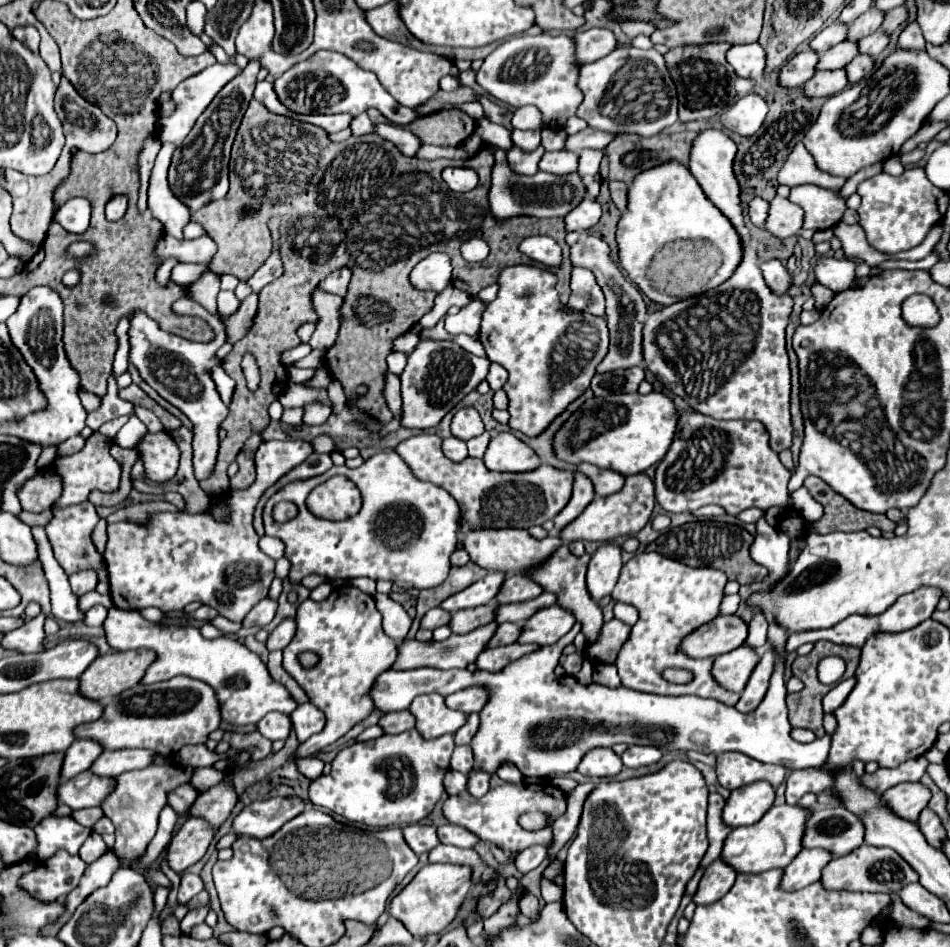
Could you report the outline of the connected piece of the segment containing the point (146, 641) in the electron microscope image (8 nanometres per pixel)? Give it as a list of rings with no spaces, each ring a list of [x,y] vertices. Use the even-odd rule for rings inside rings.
[[[112,606],[104,620],[104,630],[108,644],[116,650],[138,650],[152,648],[158,652],[156,664],[148,668],[142,684],[152,684],[160,680],[168,680],[177,675],[186,675],[210,684],[220,700],[220,712],[226,722],[232,726],[258,724],[268,712],[276,710],[282,714],[292,714],[296,710],[296,702],[290,692],[272,680],[266,664],[250,652],[242,642],[232,638],[212,638],[206,640],[198,628],[192,626],[174,626],[168,622],[148,622],[138,612],[128,612]]]

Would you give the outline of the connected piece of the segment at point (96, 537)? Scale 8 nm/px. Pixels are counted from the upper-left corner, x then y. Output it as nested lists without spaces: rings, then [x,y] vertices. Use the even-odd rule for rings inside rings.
[[[100,519],[91,536],[92,540],[94,540],[94,546],[96,546],[96,550],[98,550],[100,554],[104,554],[104,546],[106,546],[106,540],[108,540],[106,528],[107,521]]]

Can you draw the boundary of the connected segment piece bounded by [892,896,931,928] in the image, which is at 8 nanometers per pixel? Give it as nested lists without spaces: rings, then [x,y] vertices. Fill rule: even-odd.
[[[898,896],[892,900],[892,918],[900,926],[920,926],[920,928],[926,928],[926,926],[931,924],[931,921],[926,916],[922,916],[918,912],[910,910],[908,906],[904,906]]]

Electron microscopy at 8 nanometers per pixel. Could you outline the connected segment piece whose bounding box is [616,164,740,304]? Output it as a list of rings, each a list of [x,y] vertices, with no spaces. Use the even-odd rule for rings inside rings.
[[[664,164],[636,176],[628,188],[628,210],[618,222],[616,240],[620,248],[620,266],[652,302],[660,300],[660,304],[672,304],[676,296],[664,296],[662,292],[656,292],[648,284],[646,272],[648,264],[656,252],[664,248],[664,244],[674,240],[708,240],[722,252],[722,264],[716,270],[716,276],[708,280],[706,288],[720,286],[724,280],[728,280],[728,276],[732,276],[736,264],[740,264],[740,236],[736,236],[736,230],[732,224],[728,224],[728,218],[724,218],[724,214],[704,196],[696,178],[682,164]]]

